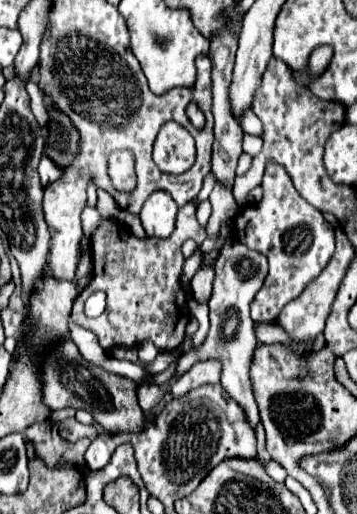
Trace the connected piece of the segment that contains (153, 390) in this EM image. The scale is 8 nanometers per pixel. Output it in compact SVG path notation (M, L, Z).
M146 385L138 389L138 401L142 401L144 411L152 411L160 403L162 395L164 395L164 389L158 385Z

